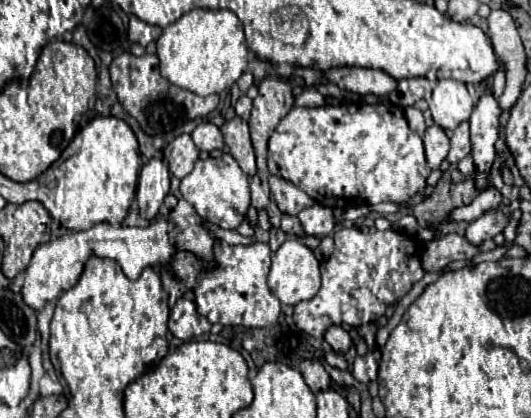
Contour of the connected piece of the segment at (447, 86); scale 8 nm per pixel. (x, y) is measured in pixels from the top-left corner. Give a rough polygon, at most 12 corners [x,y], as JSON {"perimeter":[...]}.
{"perimeter":[[440,79],[432,91],[434,123],[454,131],[476,107],[466,85]]}

